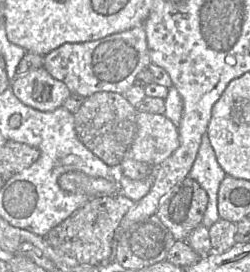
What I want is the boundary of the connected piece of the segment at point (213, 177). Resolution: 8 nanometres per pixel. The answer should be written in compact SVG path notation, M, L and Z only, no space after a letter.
M206 131L188 177L194 179L207 193L208 203L201 222L207 229L220 219L217 209L218 190L225 176L226 173L217 162Z

